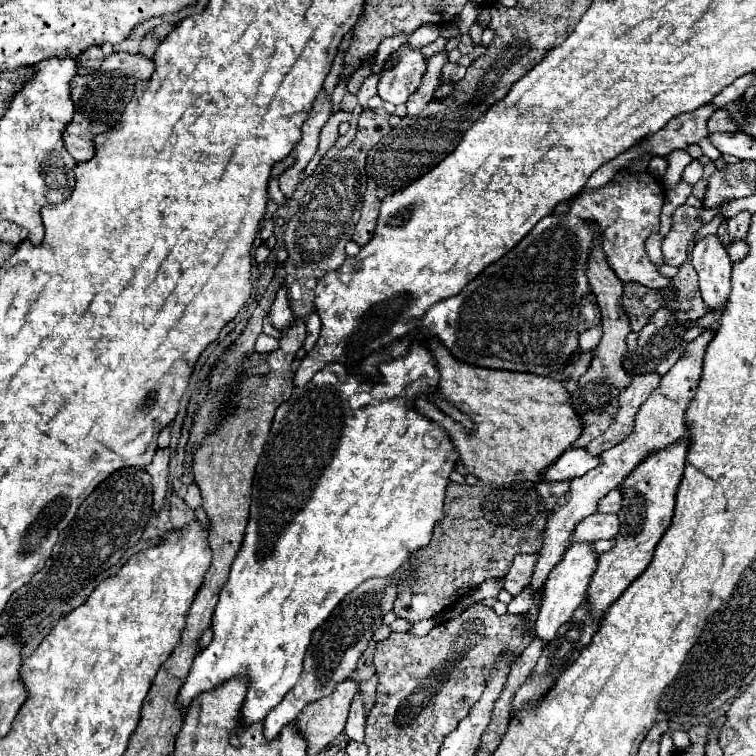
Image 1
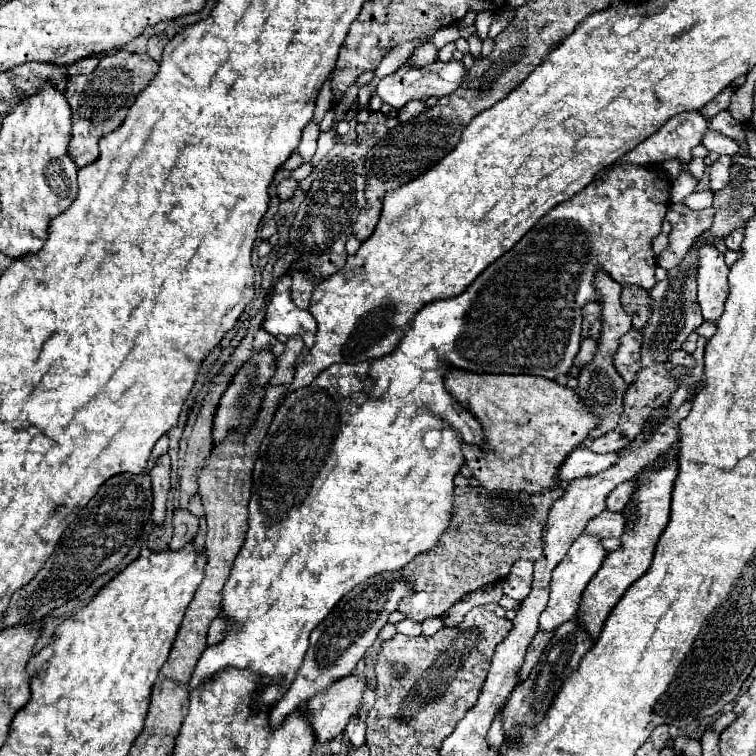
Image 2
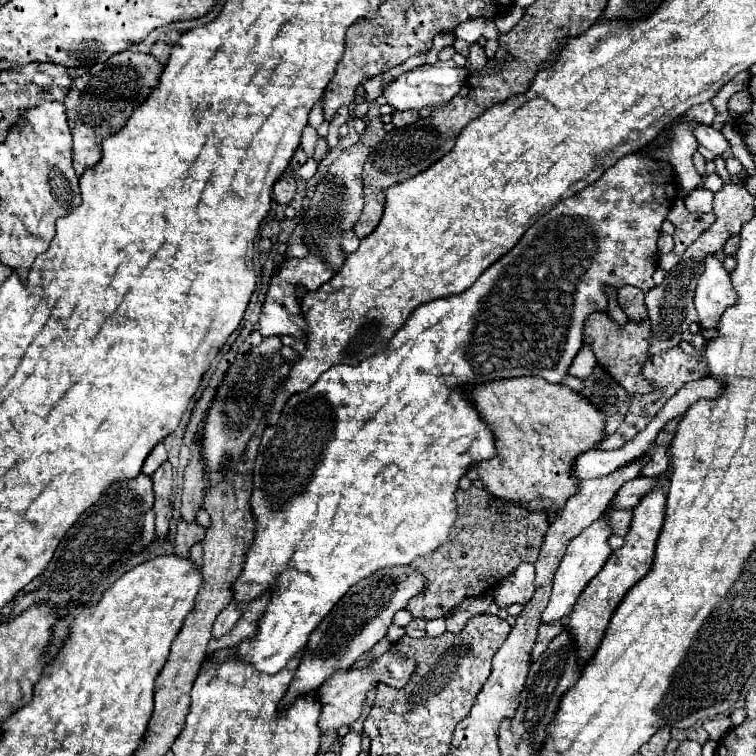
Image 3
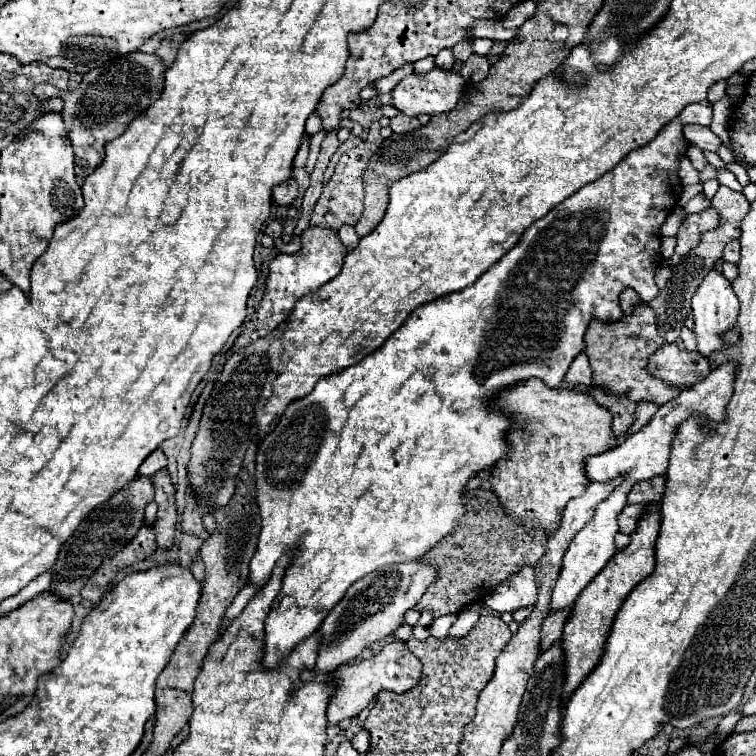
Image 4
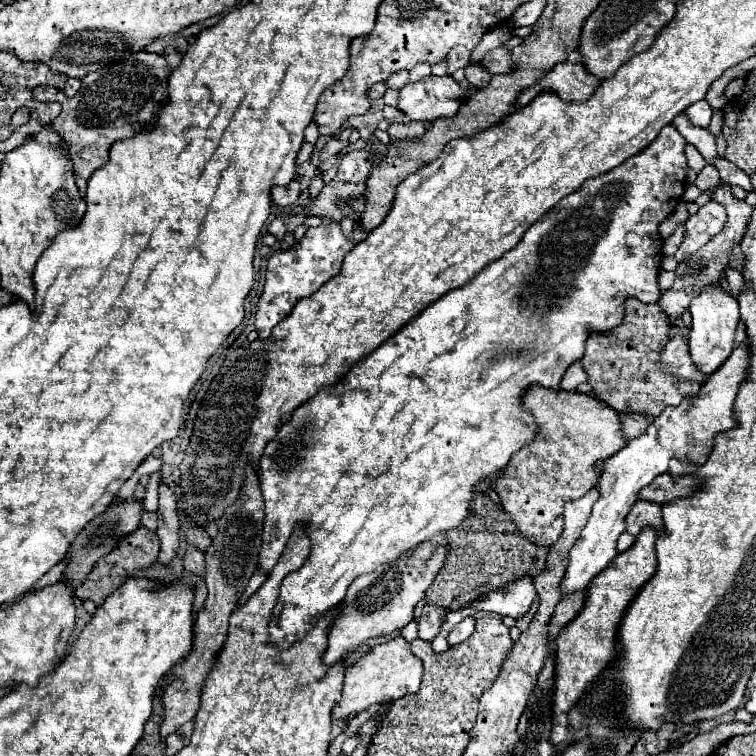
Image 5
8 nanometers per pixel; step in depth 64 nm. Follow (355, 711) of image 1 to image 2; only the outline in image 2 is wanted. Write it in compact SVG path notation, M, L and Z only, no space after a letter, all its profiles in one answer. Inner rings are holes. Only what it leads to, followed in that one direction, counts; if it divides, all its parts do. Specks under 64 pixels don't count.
M352 716L350 722L346 724L346 736L352 742L352 746L362 746L364 744L364 720L362 716Z

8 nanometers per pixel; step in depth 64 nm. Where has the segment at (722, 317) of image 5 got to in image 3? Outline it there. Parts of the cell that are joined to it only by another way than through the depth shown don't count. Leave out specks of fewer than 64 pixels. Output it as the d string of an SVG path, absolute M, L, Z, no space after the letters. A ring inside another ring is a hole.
M708 254L704 260L704 272L696 286L694 304L700 316L700 326L716 328L722 312L734 304L734 288L730 284L730 274L722 266L716 254Z

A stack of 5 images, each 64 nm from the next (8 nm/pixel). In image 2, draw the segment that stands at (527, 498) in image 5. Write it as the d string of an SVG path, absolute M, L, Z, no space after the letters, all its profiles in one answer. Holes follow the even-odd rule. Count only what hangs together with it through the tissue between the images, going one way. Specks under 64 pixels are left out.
M446 368L444 388L470 414L474 414L484 430L486 448L478 444L462 444L466 466L474 478L488 490L524 490L538 494L540 490L558 486L556 470L572 448L582 446L598 418L586 412L574 390L528 374L480 374L462 368Z

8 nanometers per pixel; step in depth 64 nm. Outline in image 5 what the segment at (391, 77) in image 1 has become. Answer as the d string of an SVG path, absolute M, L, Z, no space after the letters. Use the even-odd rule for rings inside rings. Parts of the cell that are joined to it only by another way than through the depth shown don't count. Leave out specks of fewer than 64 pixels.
M426 76L420 82L406 84L400 88L398 98L398 110L402 110L410 120L436 120L440 116L454 116L460 108L460 102L464 98L462 86L452 76Z

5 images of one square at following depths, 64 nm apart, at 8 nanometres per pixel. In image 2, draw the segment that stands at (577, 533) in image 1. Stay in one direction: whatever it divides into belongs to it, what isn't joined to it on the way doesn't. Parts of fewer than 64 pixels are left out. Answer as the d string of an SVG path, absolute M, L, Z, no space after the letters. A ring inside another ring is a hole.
M602 512L598 516L594 516L586 528L584 534L592 534L598 538L620 538L624 530L624 518L618 512Z

